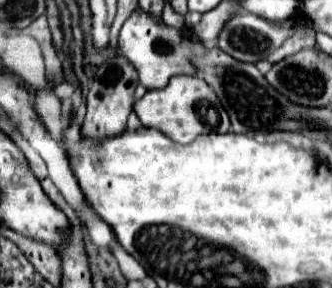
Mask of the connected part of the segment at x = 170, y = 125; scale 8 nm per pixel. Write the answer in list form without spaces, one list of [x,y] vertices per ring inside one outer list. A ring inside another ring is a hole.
[[[177,75],[167,87],[147,91],[139,101],[135,101],[135,113],[145,127],[155,127],[175,143],[191,143],[201,133],[227,133],[229,115],[219,103],[219,97],[203,79],[195,75]]]

